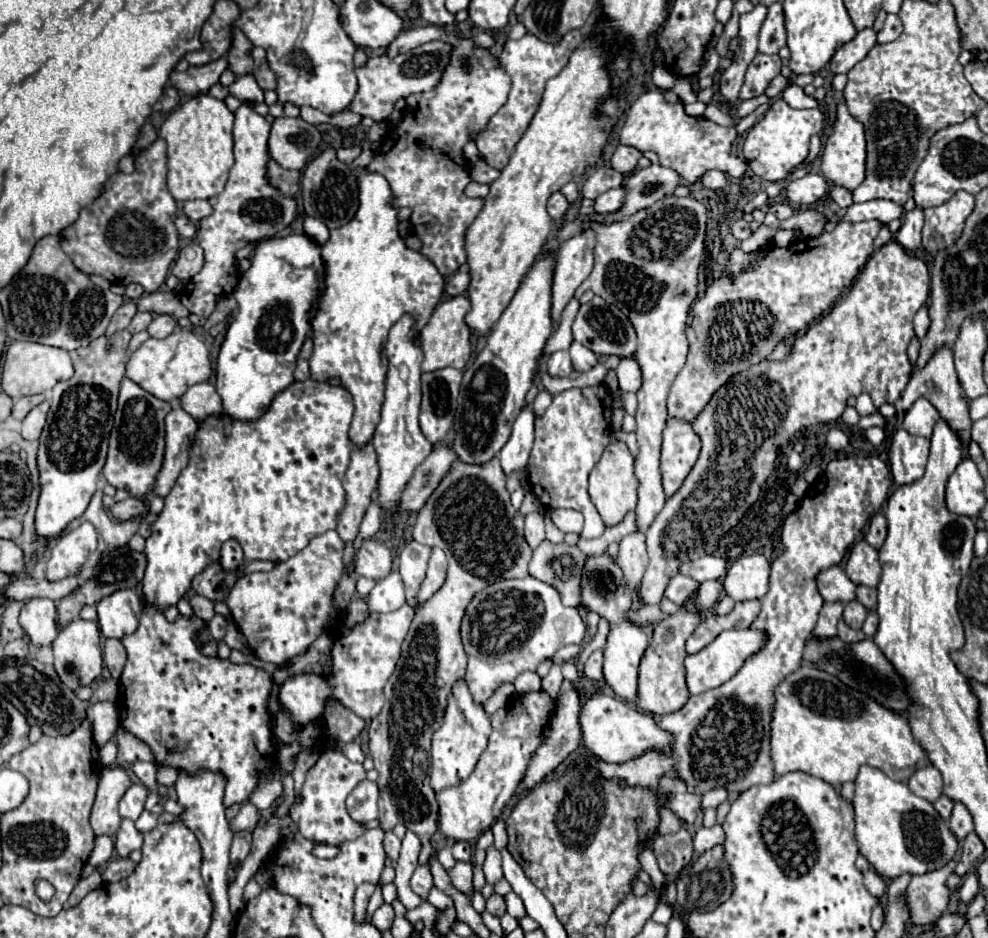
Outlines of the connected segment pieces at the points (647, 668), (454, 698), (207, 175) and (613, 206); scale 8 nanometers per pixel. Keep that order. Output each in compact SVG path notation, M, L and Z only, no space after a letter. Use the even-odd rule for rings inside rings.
M680 607L678 613L654 625L654 635L640 663L640 677L638 677L638 707L644 709L646 713L668 715L686 705L690 695L684 683L684 657L686 657L684 643L694 633L698 623L700 623L698 613L688 613L684 607Z
M464 681L456 683L452 695L448 697L448 709L444 715L444 723L432 737L430 787L434 789L434 793L448 789L448 787L456 787L458 783L462 783L464 779L470 777L470 773L476 769L476 765L480 761L480 755L488 747L490 733L492 733L490 717L484 713L484 709L480 705L476 705L472 701L466 683Z
M206 93L190 97L168 115L160 127L160 137L168 143L168 191L176 201L210 199L224 191L228 171L234 165L232 125L234 113L224 101Z
M612 189L612 191L606 191L602 193L596 203L594 203L594 211L600 213L600 215L610 215L610 213L616 213L624 203L624 189Z

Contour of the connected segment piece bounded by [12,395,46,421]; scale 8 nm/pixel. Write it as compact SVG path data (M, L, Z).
M32 395L32 397L20 397L20 399L16 399L14 409L12 409L12 417L22 421L28 415L28 411L32 411L42 401L46 401L46 395Z

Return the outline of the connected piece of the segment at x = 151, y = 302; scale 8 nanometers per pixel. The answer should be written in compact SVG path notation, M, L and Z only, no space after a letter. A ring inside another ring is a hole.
M158 291L154 295L142 295L138 299L138 311L152 311L154 313L170 313L176 319L180 317L188 317L188 309L176 299L176 295L172 291Z

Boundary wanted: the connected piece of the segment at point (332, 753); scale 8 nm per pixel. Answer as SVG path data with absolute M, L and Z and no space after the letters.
M324 747L320 751L318 761L306 773L306 781L298 793L298 801L290 805L290 819L292 823L296 823L300 835L324 845L340 845L344 841L352 841L364 835L366 827L362 823L356 823L348 815L344 805L344 799L348 797L348 793L364 777L366 777L366 771L362 763L352 763L344 753Z

